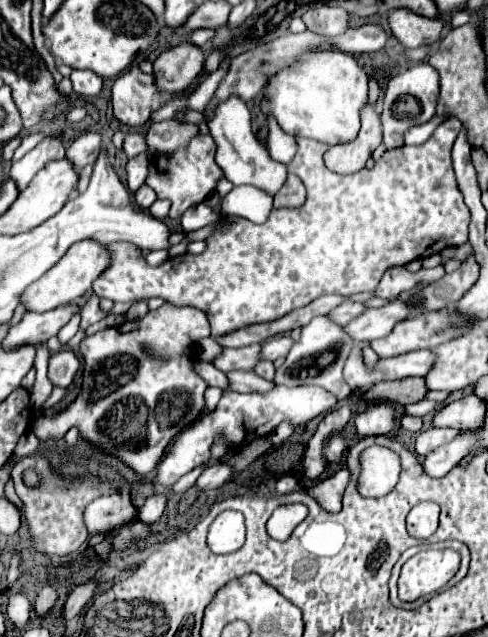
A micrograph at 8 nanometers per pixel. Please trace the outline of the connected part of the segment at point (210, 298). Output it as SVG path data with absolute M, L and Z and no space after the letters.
M449 117L423 145L389 149L373 169L365 167L353 175L337 175L325 167L325 143L297 139L299 151L287 169L307 187L307 201L301 207L273 209L263 225L253 225L247 219L233 217L231 225L215 231L215 235L207 239L207 249L201 255L187 253L181 257L169 257L161 267L149 267L141 249L121 243L107 245L113 253L113 263L93 283L93 291L99 297L109 297L111 301L161 297L175 307L197 307L209 317L211 337L223 337L255 323L275 321L277 317L305 307L313 299L327 293L355 295L375 291L385 269L407 265L415 259L439 253L445 247L459 247L467 243L471 213L463 201L463 193L459 191L451 165L451 147L459 129L461 121L457 117Z

